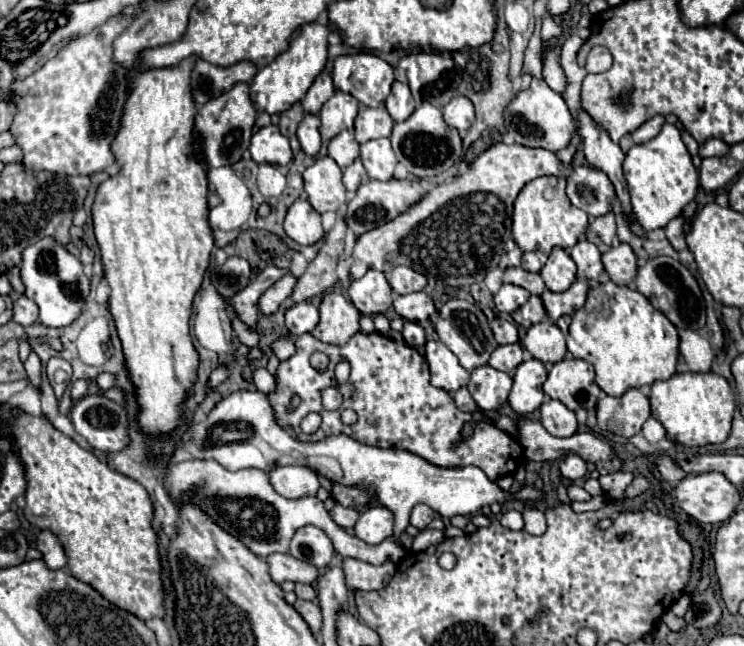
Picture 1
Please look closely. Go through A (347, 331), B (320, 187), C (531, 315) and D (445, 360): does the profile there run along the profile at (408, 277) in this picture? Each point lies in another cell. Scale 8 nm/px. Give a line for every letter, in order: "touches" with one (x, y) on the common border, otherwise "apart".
A: apart
B: apart
C: apart
D: apart

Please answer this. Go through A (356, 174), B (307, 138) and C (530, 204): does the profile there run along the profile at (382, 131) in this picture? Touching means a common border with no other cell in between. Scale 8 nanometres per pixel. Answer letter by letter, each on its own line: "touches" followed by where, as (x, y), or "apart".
A: apart
B: apart
C: apart

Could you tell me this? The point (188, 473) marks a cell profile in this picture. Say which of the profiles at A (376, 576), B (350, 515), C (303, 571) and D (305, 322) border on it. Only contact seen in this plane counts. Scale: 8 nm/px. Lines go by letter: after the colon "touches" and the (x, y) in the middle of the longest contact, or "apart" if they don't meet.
A: touches (368, 561)
B: touches (336, 523)
C: touches (276, 552)
D: apart

